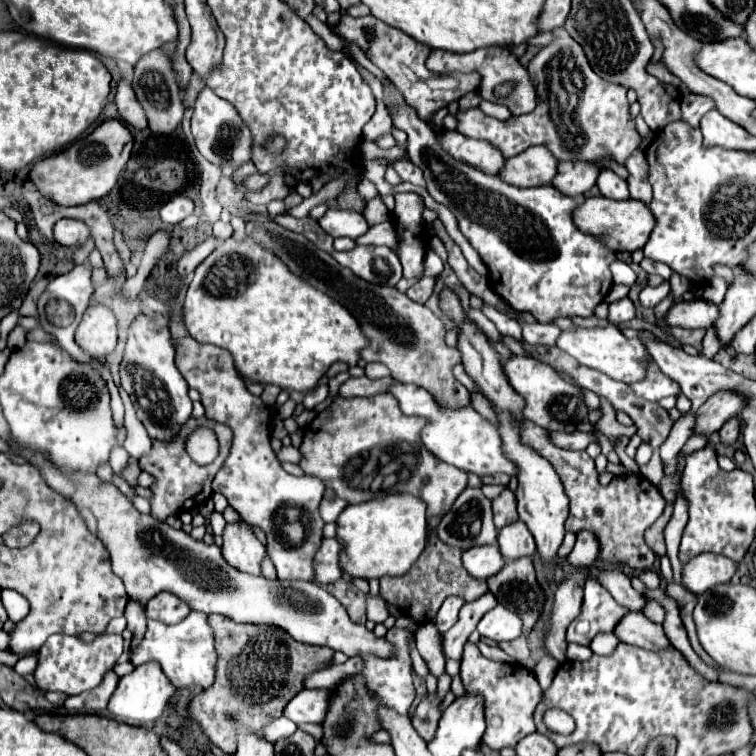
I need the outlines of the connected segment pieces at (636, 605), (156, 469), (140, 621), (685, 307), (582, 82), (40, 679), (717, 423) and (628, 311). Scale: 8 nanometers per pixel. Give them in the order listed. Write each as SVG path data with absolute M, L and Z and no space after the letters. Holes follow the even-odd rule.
M610 568L610 570L598 570L596 578L602 582L604 588L608 588L608 592L614 596L614 600L634 612L642 612L642 608L646 606L646 596L642 596L638 590L632 588L630 578L618 570L618 568Z
M206 416L204 418L188 418L186 424L182 424L178 436L174 436L174 440L170 442L162 442L162 440L152 440L152 450L148 454L144 454L138 462L140 462L140 470L148 472L150 476L156 478L156 482L150 486L150 492L152 492L152 498L150 498L150 514L156 518L156 520L166 520L168 516L178 516L178 508L180 512L182 510L192 510L192 500L194 496L210 496L212 494L212 488L210 488L210 480L214 480L216 472L222 468L224 460L228 458L228 452L230 452L230 446L232 446L232 428L226 426L226 424L220 424L216 420L208 420ZM198 426L208 426L216 432L218 436L218 442L220 442L220 454L218 458L208 464L208 466L198 466L196 462L190 460L190 456L186 454L184 450L184 440L186 436L198 428Z
M130 600L126 604L126 612L124 618L128 620L128 630L134 634L132 638L132 646L138 644L138 640L142 640L142 634L146 632L146 614L144 614L144 606L138 600Z
M706 300L676 302L664 316L666 326L682 328L710 328L718 318L718 306Z
M556 28L556 40L542 48L528 64L528 74L530 74L530 82L536 88L536 108L530 114L522 114L522 116L510 116L508 120L500 121L495 118L491 120L478 107L458 112L458 132L462 132L468 138L482 138L486 142L490 142L492 146L496 146L504 158L516 156L520 152L524 152L530 146L546 146L556 160L582 160L582 162L590 162L594 166L598 166L600 170L606 168L606 160L618 162L618 164L626 164L626 160L630 158L630 154L638 148L640 144L640 134L636 130L634 118L630 114L630 104L626 98L626 88L622 88L620 84L612 84L602 80L588 64L582 46L570 38L568 32L564 32L564 28Z
M54 634L38 650L38 666L34 670L36 686L44 692L58 690L64 694L82 694L90 688L96 688L102 676L114 668L116 660L124 650L124 640L118 634L100 634L94 642L82 642L76 636Z
M716 392L696 410L694 434L710 436L722 428L726 418L738 414L746 406L746 400L736 392Z
M628 296L622 298L622 300L612 302L612 304L610 304L610 314L608 314L608 318L610 318L612 322L616 322L616 324L632 320L632 318L634 318L634 302L632 302Z

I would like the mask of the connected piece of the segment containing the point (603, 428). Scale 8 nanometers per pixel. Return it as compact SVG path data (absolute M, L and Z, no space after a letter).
M600 398L600 405L603 407L603 416L596 423L596 428L600 430L608 439L618 436L632 437L637 432L635 425L624 426L621 425L615 416L615 410L612 408L611 404Z

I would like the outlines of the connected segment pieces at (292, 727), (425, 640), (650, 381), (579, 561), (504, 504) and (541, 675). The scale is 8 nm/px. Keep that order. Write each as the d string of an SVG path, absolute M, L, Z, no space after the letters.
M282 716L282 718L266 724L266 728L264 728L264 738L270 740L270 742L276 742L278 738L292 736L292 734L296 732L296 728L298 728L298 726L296 726L292 720L288 720L288 718Z
M432 624L420 626L414 636L416 636L416 646L420 656L428 664L428 670L438 678L444 672L444 656L440 650L442 636L438 634L436 628L432 628Z
M654 362L650 364L650 372L646 374L646 380L634 382L630 386L634 388L636 396L640 396L644 400L650 400L650 402L658 402L658 400L662 400L666 396L678 396L678 392L680 392L678 382L674 382L666 374L658 372Z
M586 530L578 532L574 550L568 556L568 564L574 568L580 568L580 570L586 570L596 562L596 558L598 558L598 542L596 542L594 534L586 532Z
M504 488L494 500L492 500L492 510L494 510L494 524L496 528L504 528L512 522L518 520L518 512L516 512L516 500L514 500L514 492Z
M549 655L542 657L535 666L533 672L543 692L550 686L559 668L559 663Z

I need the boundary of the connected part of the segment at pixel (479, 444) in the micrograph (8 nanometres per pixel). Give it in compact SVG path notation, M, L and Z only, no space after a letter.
M394 384L394 388L390 388L390 392L396 396L396 400L400 402L400 410L408 416L424 416L428 418L428 426L422 430L422 442L424 446L434 452L440 460L464 470L464 472L472 472L476 476L494 476L498 472L504 472L508 476L514 476L514 464L510 464L510 460L506 460L506 456L502 456L502 444L500 444L500 436L494 424L490 424L486 418L482 418L472 406L466 408L444 408L440 406L434 396L416 386L416 384Z

